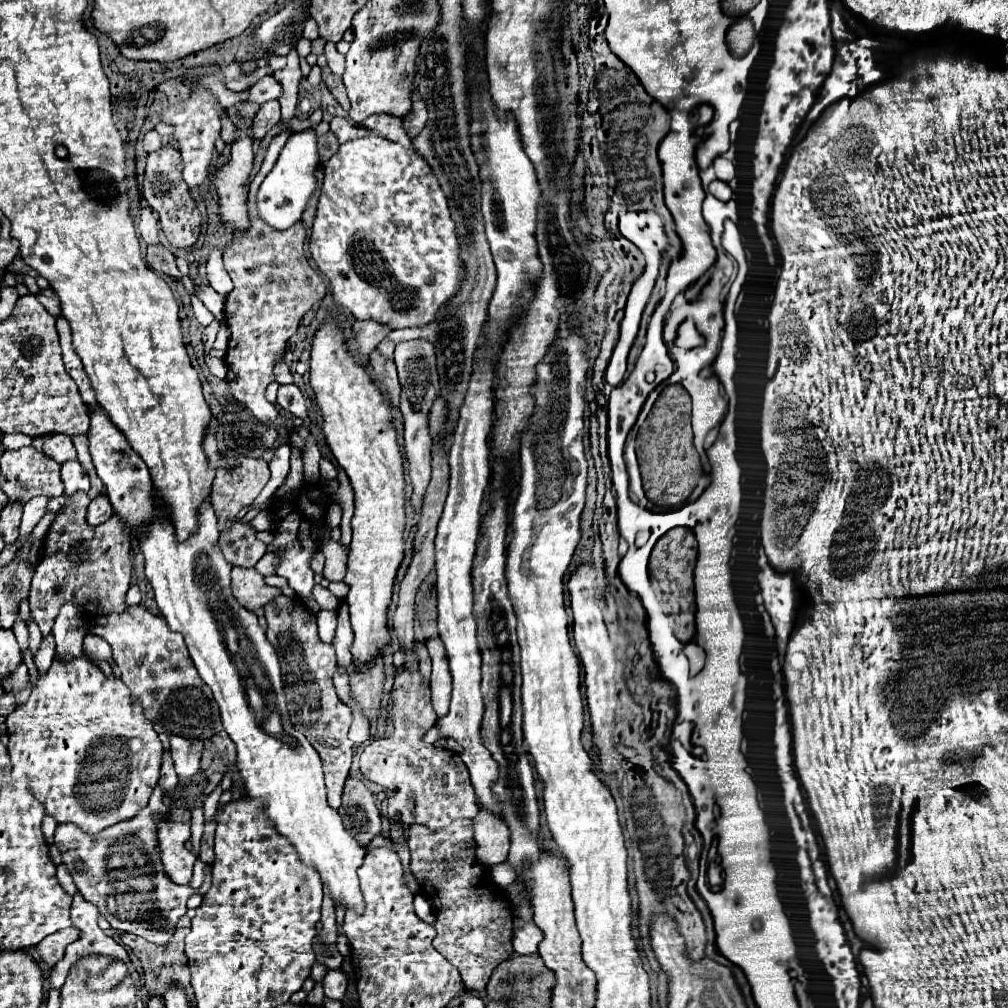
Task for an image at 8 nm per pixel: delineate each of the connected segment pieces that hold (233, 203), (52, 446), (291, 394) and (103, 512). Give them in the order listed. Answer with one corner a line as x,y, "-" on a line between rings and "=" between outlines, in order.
243,135
231,145
231,161
215,171
213,185
219,193
221,221
229,223
235,231
247,229
247,179
253,167
251,137
=
49,435
43,443
43,453
57,463
75,459
75,447
71,443
71,437
67,435
=
295,384
280,385
277,391
276,402
295,417
301,417
301,419
308,417
305,397
=
101,493
101,495
97,495
95,499
91,499
89,509
87,509
87,521
89,521
89,525
91,525
91,527
105,523
111,515
113,515
111,503
109,503
109,499
107,499
103,493

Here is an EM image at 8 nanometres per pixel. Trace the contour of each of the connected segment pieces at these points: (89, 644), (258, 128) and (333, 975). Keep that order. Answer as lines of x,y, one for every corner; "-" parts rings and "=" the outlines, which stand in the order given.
87,635
83,639
83,655
93,661
93,663
99,663
99,661
111,661
111,647
105,639
97,637
97,635
=
273,99
273,101
267,101
259,107
257,115
253,117
253,139
255,143
259,143
265,133
269,133
275,125
279,123
279,101
=
329,969
323,979
323,991
329,999
343,999
347,989
347,975
341,969

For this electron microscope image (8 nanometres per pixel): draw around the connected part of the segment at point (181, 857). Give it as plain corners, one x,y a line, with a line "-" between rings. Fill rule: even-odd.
177,803
169,807
169,815
157,823
163,865
167,875
179,885
191,883
193,863
197,861
197,857
185,847
185,843
191,839
189,819
189,809
183,803

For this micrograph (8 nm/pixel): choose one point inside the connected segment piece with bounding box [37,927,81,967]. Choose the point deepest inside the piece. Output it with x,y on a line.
51,949

